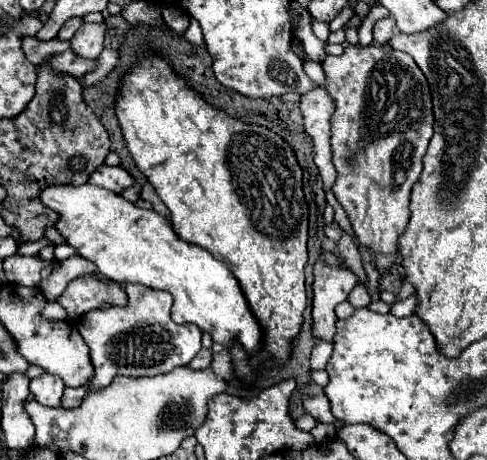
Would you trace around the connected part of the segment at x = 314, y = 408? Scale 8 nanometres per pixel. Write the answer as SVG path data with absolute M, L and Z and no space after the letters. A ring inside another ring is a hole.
M318 394L318 396L302 396L302 404L304 404L304 410L316 420L316 422L324 422L324 424L334 424L336 430L340 430L344 424L338 422L332 414L328 414L328 398L324 394Z

